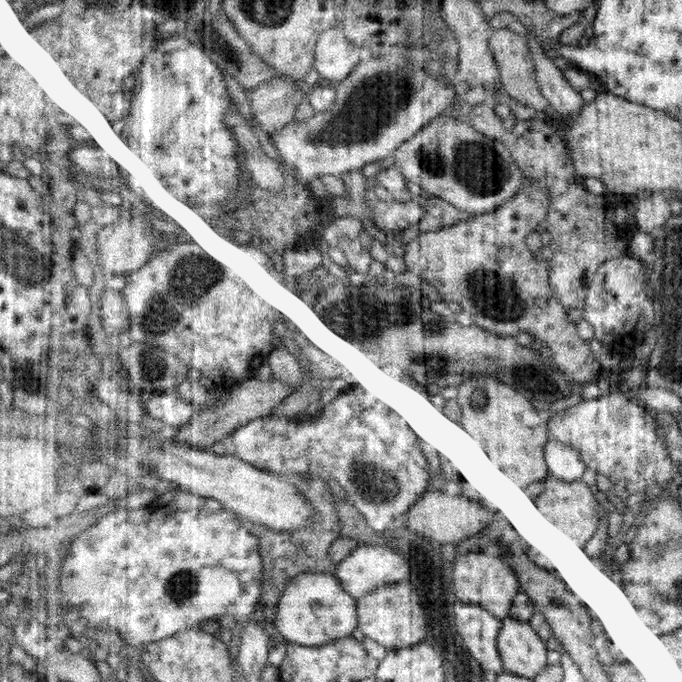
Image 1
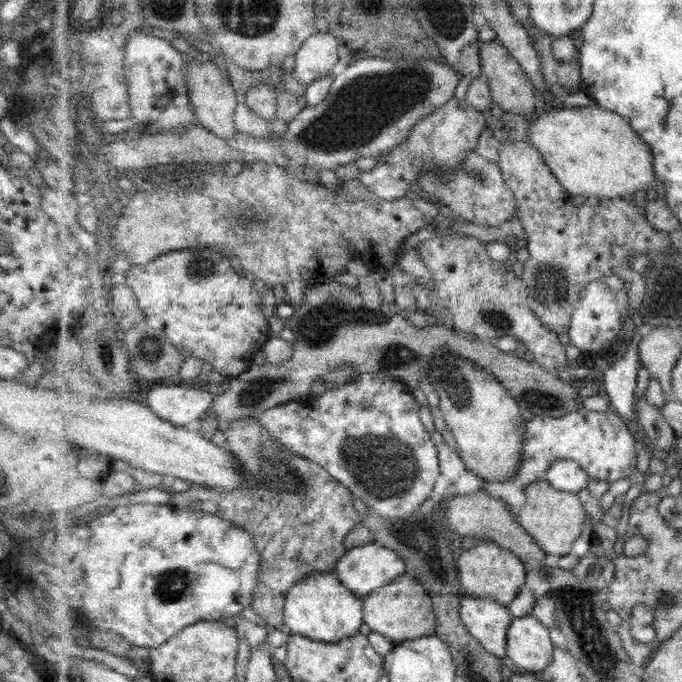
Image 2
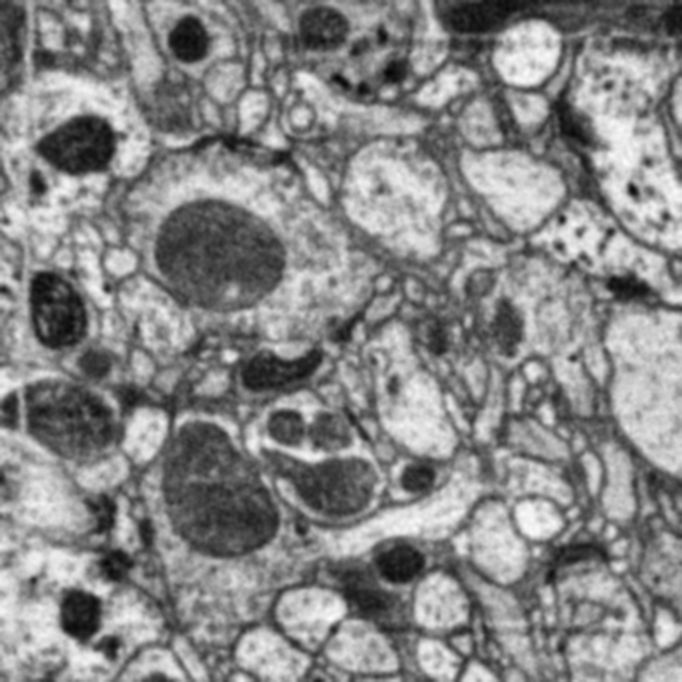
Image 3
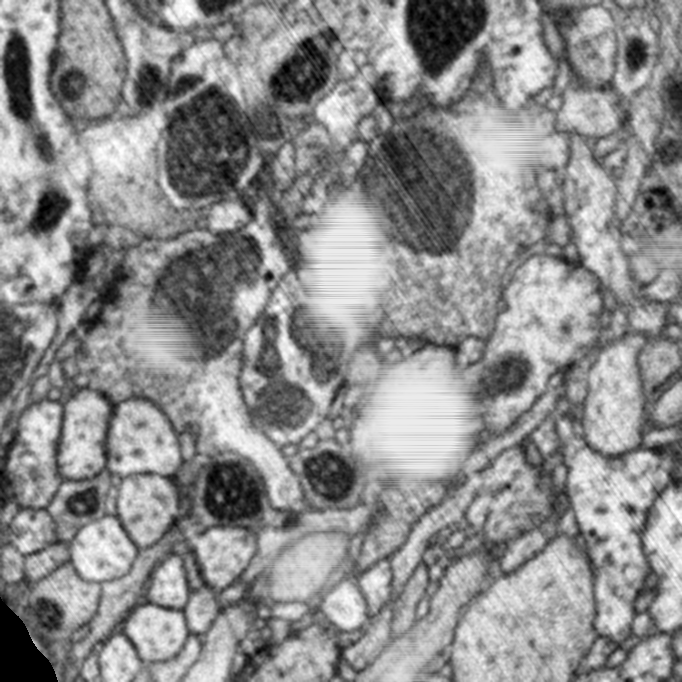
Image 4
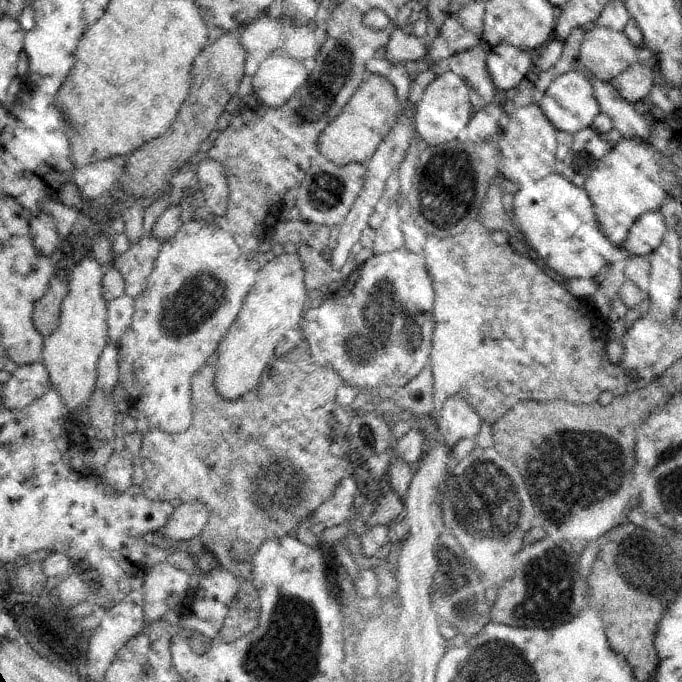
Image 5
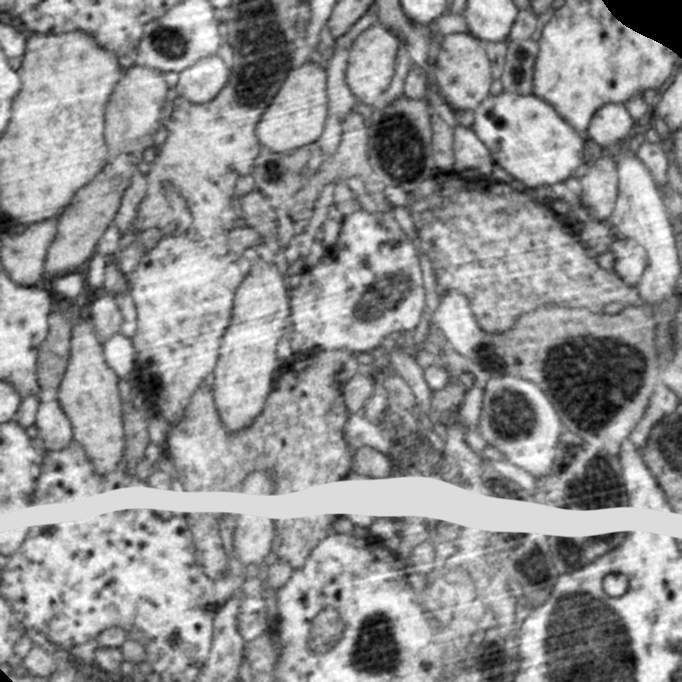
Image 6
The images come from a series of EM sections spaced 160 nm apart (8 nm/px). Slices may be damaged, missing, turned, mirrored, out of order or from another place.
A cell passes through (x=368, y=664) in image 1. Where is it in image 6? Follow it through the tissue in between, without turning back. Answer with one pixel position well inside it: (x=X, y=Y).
(x=610, y=122)

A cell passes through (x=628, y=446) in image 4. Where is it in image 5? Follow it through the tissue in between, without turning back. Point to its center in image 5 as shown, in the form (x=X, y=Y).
(x=71, y=351)

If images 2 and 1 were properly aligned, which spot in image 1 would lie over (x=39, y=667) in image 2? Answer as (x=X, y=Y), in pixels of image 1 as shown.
(x=30, y=676)

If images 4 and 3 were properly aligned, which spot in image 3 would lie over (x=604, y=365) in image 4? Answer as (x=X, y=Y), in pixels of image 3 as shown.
(x=460, y=176)

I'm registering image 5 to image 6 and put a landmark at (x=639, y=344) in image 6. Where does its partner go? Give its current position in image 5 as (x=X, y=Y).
(x=624, y=448)

